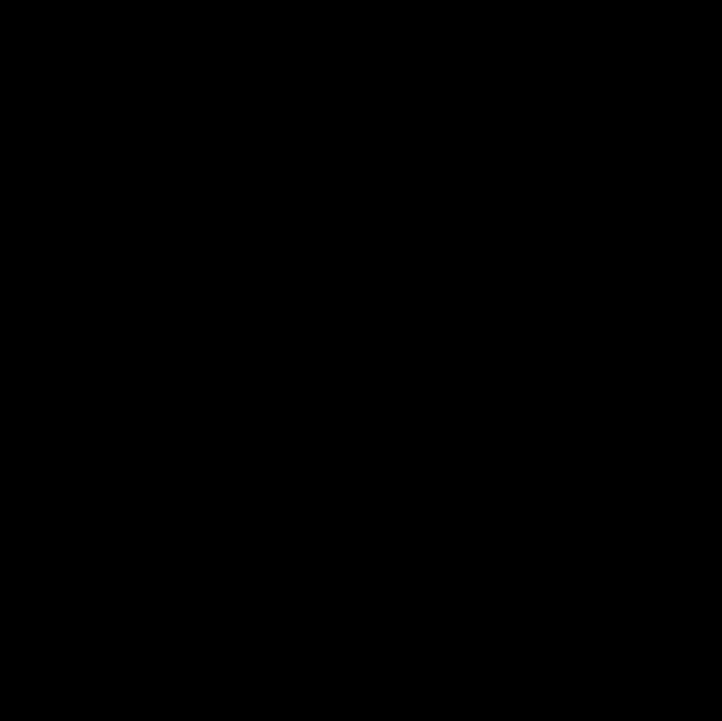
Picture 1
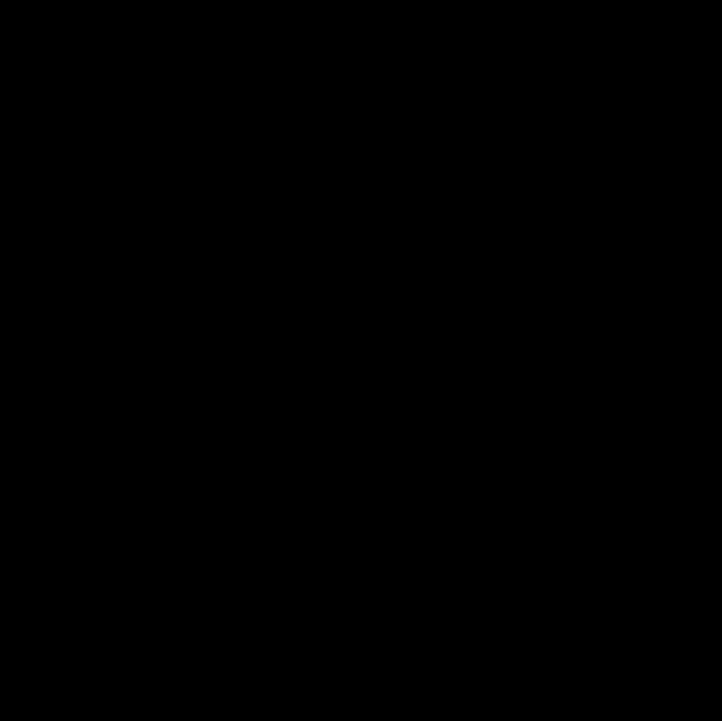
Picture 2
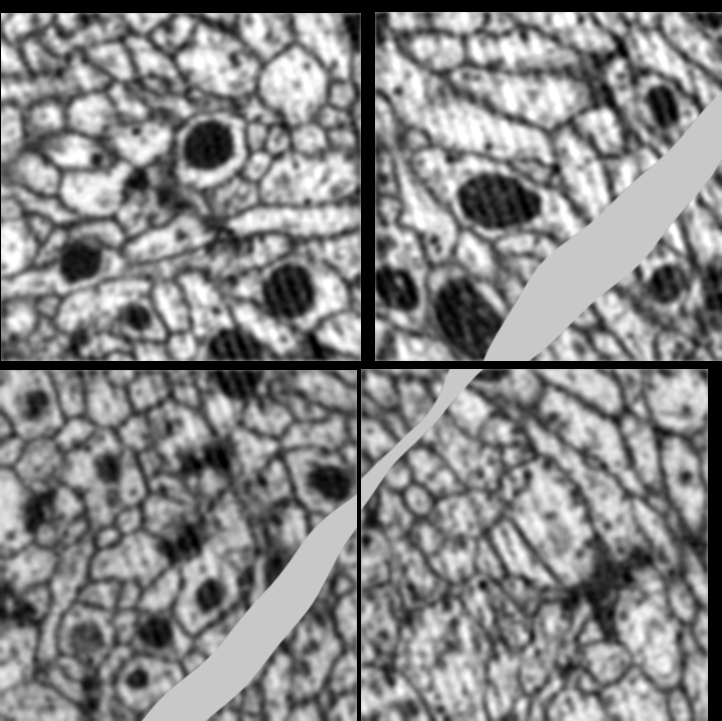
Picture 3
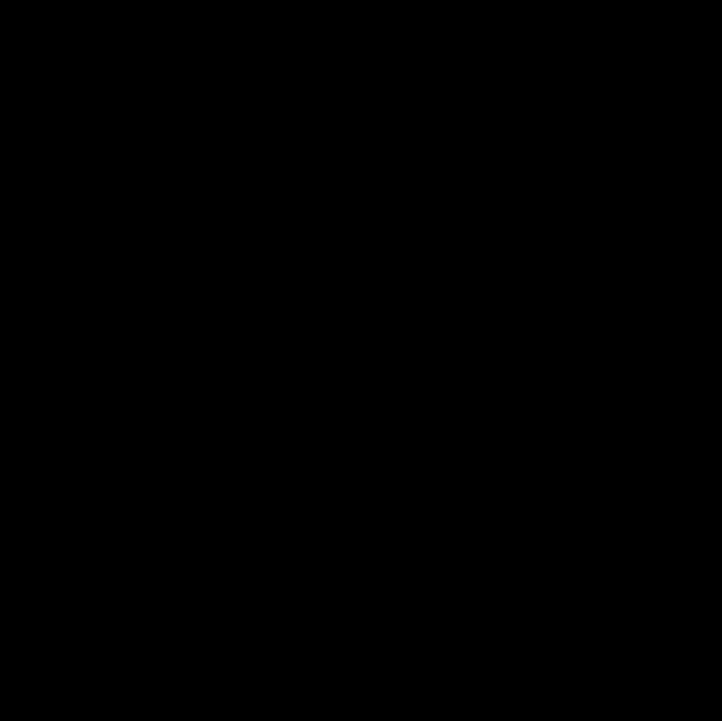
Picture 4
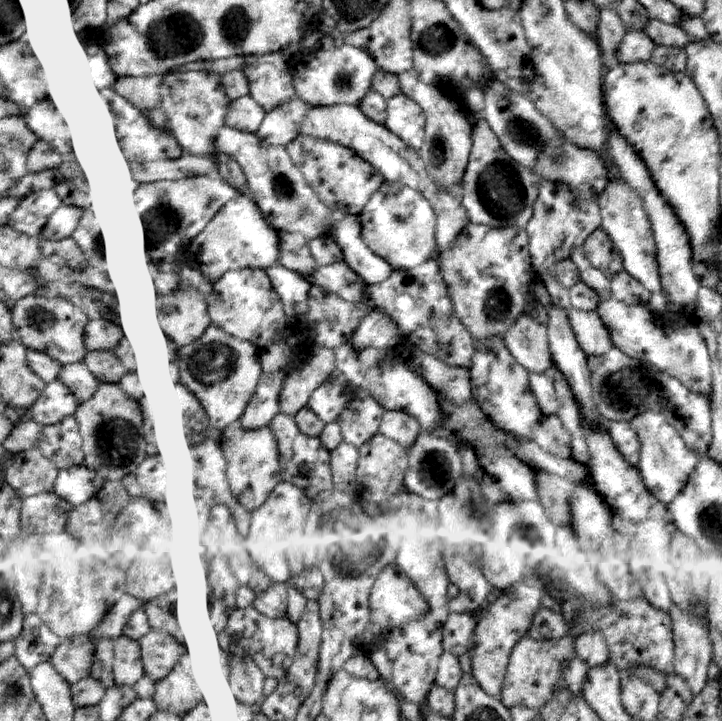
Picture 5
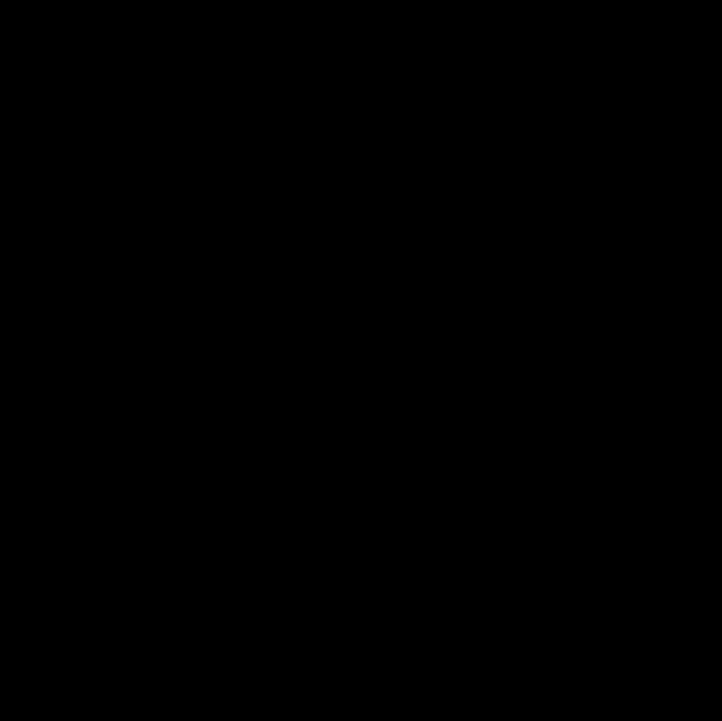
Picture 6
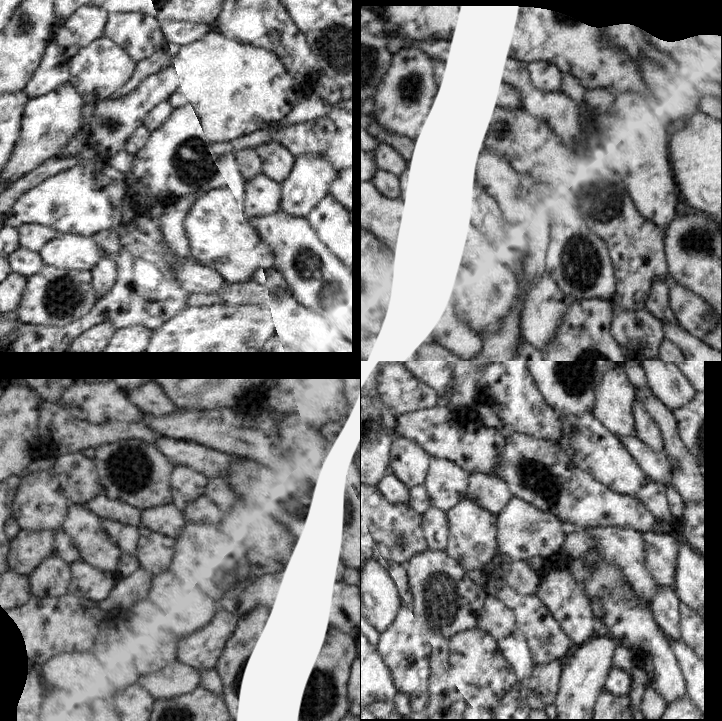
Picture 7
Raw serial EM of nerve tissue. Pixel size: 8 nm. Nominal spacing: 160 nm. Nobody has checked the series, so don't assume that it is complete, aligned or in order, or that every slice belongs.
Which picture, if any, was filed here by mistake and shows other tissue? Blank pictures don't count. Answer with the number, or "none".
none

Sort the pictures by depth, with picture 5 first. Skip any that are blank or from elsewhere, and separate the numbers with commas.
5, 7, 3

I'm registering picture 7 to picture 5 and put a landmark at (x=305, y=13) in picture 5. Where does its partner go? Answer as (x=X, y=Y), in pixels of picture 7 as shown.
(x=296, y=85)

